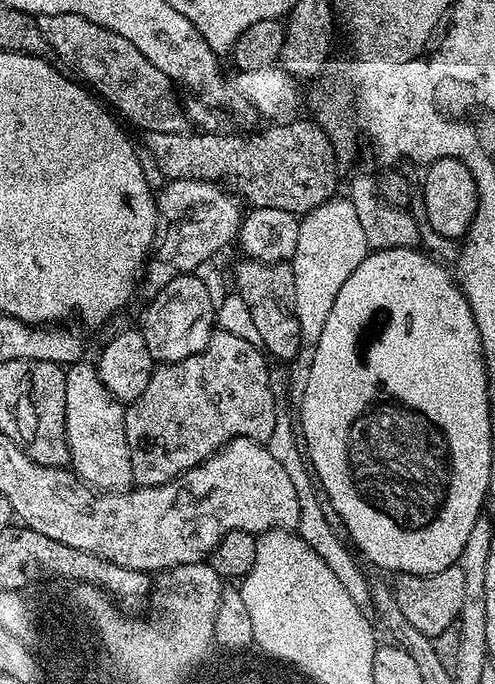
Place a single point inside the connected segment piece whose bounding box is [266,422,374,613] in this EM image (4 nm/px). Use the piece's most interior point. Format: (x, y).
(313, 526)

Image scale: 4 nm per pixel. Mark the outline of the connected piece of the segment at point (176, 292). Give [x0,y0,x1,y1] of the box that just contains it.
[142,275,216,364]

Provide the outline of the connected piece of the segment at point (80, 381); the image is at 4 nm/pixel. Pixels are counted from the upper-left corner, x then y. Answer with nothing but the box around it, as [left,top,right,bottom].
[64,362,133,490]

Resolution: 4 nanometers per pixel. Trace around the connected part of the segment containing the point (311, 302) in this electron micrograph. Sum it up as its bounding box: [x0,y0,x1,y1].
[290,198,369,342]

